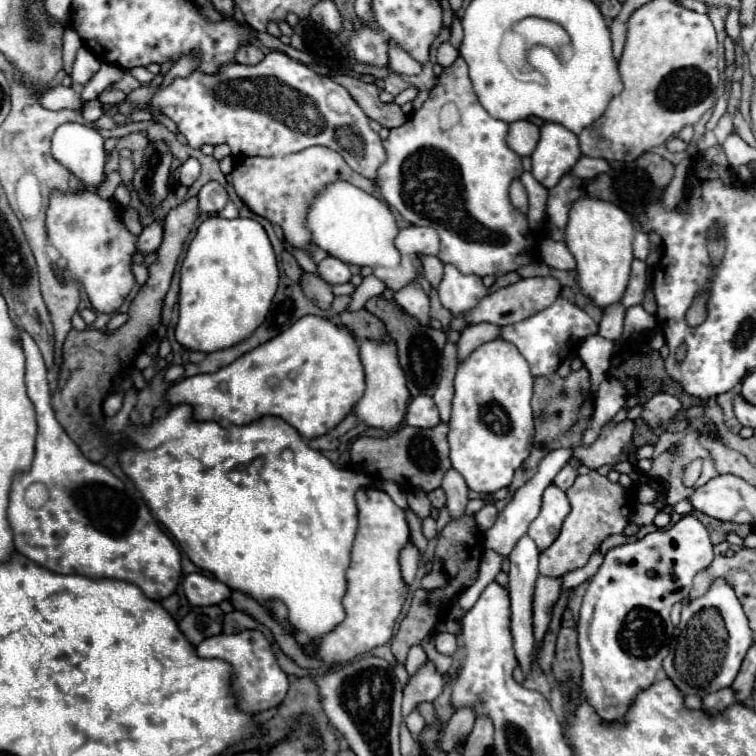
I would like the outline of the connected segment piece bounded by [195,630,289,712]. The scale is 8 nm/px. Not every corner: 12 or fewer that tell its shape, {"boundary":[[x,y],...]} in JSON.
{"boundary":[[261,630],[211,636],[195,650],[233,666],[241,710],[283,702],[289,678]]}

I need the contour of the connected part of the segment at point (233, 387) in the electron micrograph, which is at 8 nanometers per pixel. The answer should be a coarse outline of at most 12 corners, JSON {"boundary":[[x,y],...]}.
{"boundary":[[303,316],[169,406],[245,426],[279,416],[311,440],[365,390],[345,326]]}

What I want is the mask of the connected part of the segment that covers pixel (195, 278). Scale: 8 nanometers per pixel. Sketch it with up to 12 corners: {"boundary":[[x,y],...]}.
{"boundary":[[207,218],[181,266],[177,342],[263,324],[277,260],[257,220]]}

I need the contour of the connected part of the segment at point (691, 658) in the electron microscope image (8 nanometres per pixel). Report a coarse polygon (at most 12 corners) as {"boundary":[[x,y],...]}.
{"boundary":[[731,586],[683,606],[683,694],[729,688],[753,644]]}

